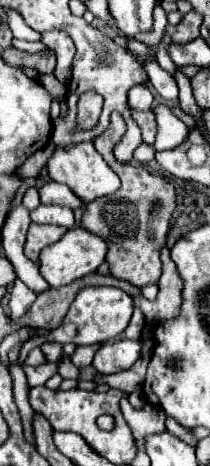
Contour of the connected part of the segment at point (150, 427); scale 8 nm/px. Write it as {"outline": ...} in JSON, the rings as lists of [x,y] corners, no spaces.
{"outline":[[[124,395],[122,401],[120,401],[120,407],[122,407],[122,413],[124,413],[124,419],[126,423],[130,425],[132,433],[136,437],[148,437],[150,433],[160,433],[160,431],[166,431],[166,413],[162,409],[156,409],[156,407],[150,407],[146,405],[144,409],[134,409],[128,401],[128,397]]]}

